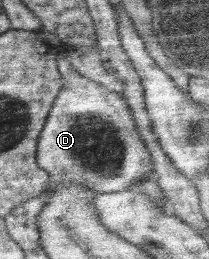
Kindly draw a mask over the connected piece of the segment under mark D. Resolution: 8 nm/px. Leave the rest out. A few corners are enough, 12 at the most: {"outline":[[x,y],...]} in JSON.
{"outline":[[65,49],[36,163],[59,183],[132,190],[154,169],[126,99]]}

